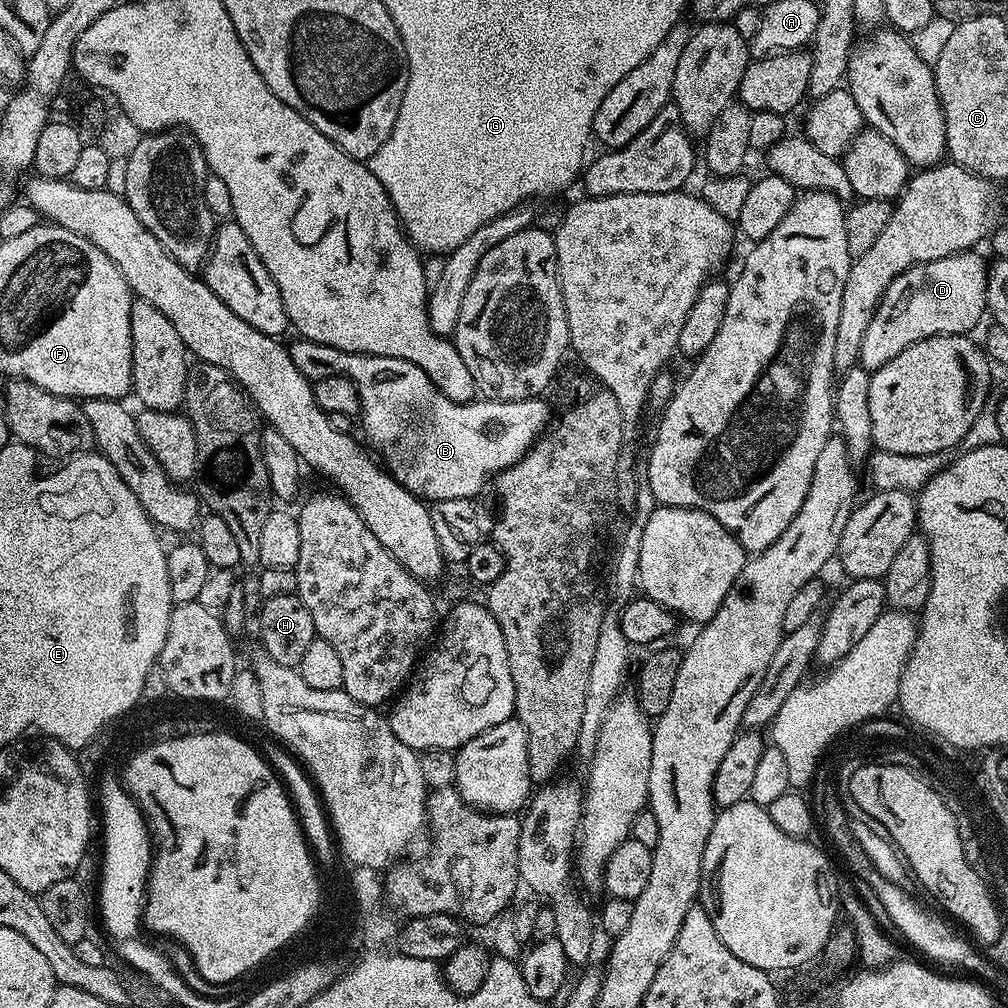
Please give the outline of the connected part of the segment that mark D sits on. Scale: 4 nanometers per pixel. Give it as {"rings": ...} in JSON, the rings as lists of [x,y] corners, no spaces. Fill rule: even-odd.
{"rings":[[[969,250],[960,252],[956,256],[938,258],[934,262],[916,264],[913,268],[907,268],[886,290],[886,294],[876,307],[874,318],[870,318],[870,326],[866,326],[866,334],[862,337],[859,363],[869,370],[875,370],[886,366],[902,350],[910,345],[925,340],[931,336],[962,336],[971,333],[971,328],[986,316],[988,302],[988,269],[989,265],[979,256],[979,251]]]}

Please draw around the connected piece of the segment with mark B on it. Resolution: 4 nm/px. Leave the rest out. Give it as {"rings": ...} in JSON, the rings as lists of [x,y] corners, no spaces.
{"rings":[[[296,340],[294,344],[287,345],[288,353],[308,380],[315,382],[322,378],[345,375],[352,381],[359,394],[359,425],[361,422],[367,440],[380,450],[387,471],[415,496],[431,503],[457,498],[477,499],[487,483],[489,485],[494,477],[522,459],[549,423],[550,408],[544,398],[477,398],[470,403],[458,404],[446,398],[426,372],[408,359],[390,358],[388,355],[362,355],[315,343],[313,340]]]}

